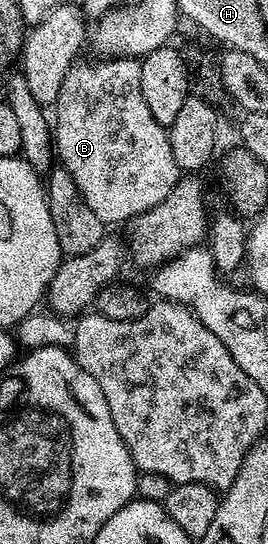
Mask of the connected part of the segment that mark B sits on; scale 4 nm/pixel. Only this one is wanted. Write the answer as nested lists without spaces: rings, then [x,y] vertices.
[[[113,57],[100,60],[100,62],[100,65],[95,66],[76,63],[65,75],[65,83],[61,83],[59,98],[53,106],[53,148],[61,167],[69,171],[69,175],[73,175],[73,183],[77,183],[77,191],[81,191],[85,203],[89,203],[89,207],[97,214],[97,219],[103,221],[104,226],[111,227],[118,221],[130,222],[140,217],[145,211],[157,207],[157,203],[161,203],[161,199],[169,196],[175,184],[180,181],[181,170],[177,167],[177,159],[173,159],[173,147],[168,130],[161,123],[157,123],[157,119],[153,119],[153,111],[149,111],[149,103],[145,103],[145,95],[141,95],[139,61],[133,57]]]

